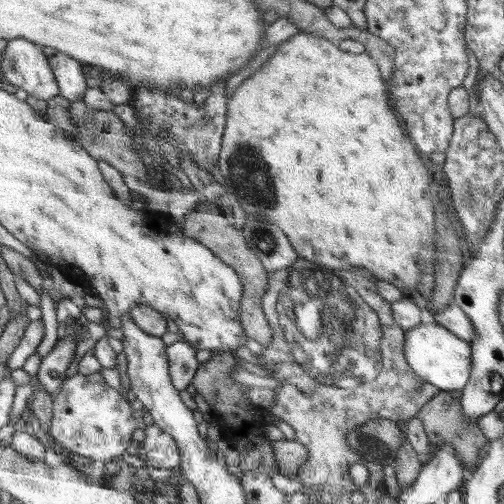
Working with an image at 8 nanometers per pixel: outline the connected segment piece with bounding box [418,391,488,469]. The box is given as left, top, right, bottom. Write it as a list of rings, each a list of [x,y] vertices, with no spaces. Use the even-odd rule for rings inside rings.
[[[441,391],[428,401],[418,415],[431,444],[439,445],[442,443],[452,443],[452,447],[456,450],[456,454],[462,459],[462,463],[466,469],[472,468],[476,464],[476,460],[480,460],[480,452],[482,448],[488,444],[488,439],[484,433],[478,428],[474,422],[468,422],[460,410],[460,402],[458,396],[448,391]]]

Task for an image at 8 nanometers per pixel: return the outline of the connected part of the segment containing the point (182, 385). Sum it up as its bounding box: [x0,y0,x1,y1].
[167,340,201,390]

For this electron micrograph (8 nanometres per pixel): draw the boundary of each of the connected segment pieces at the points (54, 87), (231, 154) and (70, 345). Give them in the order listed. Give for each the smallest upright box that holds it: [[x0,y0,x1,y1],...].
[[2,38,63,100],[219,31,436,308],[38,336,77,394]]

